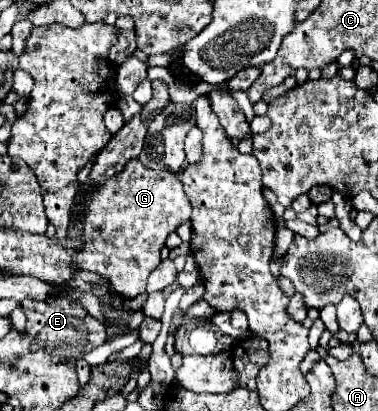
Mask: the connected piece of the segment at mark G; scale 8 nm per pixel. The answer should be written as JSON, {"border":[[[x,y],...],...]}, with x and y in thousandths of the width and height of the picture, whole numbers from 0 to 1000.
{"border":[[[357,414],[347,423],[315,418],[299,433],[283,433],[262,448],[235,453],[220,472],[209,472],[198,491],[204,530],[188,535],[177,560],[177,584],[209,589],[209,608],[193,608],[193,637],[230,662],[262,667],[294,710],[325,725],[357,725],[384,710],[389,672],[426,642],[426,603],[437,599],[437,579],[505,526],[505,496],[484,467],[484,448],[463,418],[437,414]]]}

